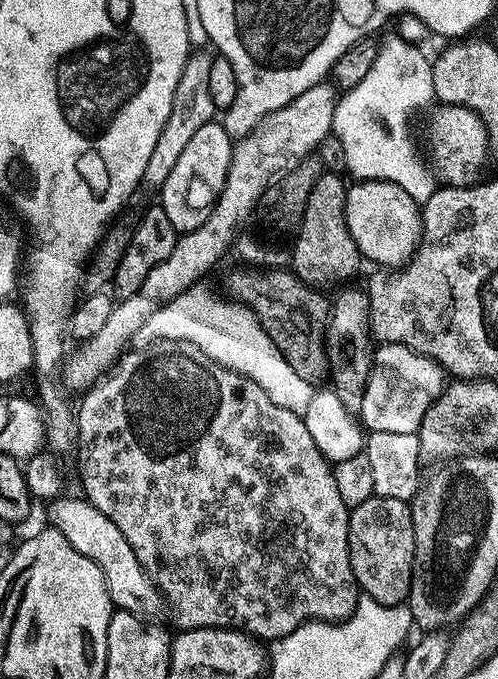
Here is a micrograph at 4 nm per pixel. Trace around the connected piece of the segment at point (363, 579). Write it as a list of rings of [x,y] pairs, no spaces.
[[[373,494],[348,514],[348,549],[350,550],[350,570],[354,570],[357,589],[382,606],[395,608],[403,605],[410,594],[412,567],[416,543],[414,542],[414,518],[409,501],[386,498]]]

